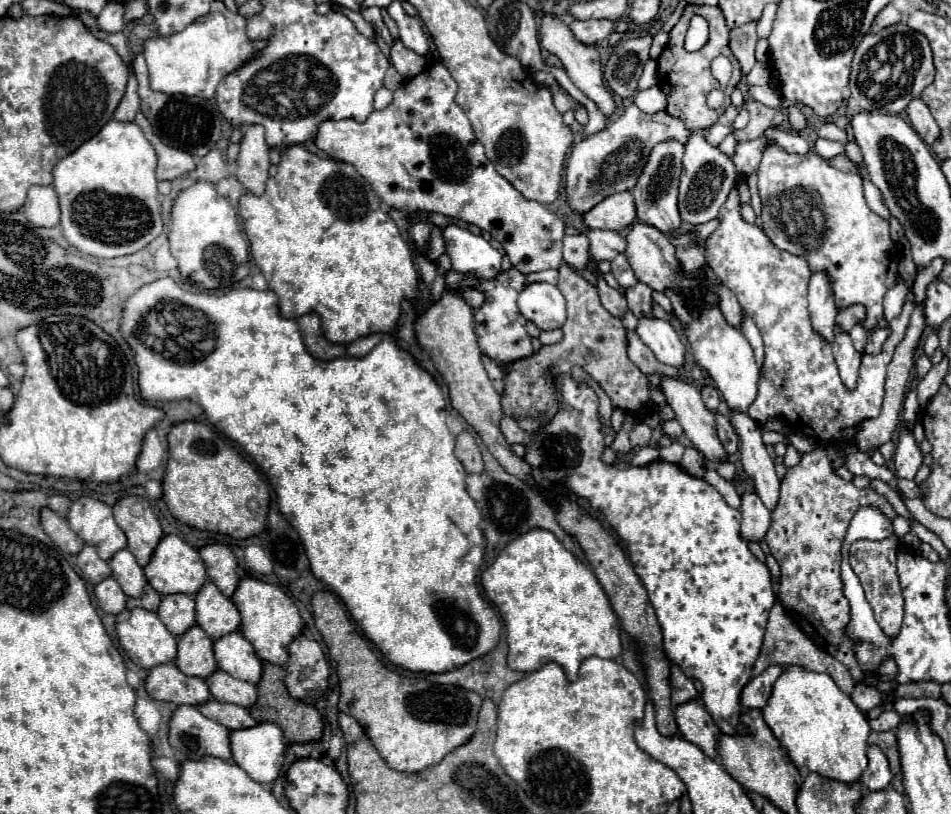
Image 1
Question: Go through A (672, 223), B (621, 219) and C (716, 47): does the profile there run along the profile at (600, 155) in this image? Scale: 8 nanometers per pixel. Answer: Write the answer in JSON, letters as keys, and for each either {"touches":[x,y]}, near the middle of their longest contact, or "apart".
{"A":{"touches":[647,158]},"B":{"touches":[603,199]},"C":{"touches":[679,119]}}

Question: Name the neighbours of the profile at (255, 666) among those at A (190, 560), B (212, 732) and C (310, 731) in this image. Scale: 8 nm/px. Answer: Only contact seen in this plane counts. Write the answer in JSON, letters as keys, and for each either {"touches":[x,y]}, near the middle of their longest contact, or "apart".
{"A":"apart","B":"apart","C":{"touches":[261,672]}}

